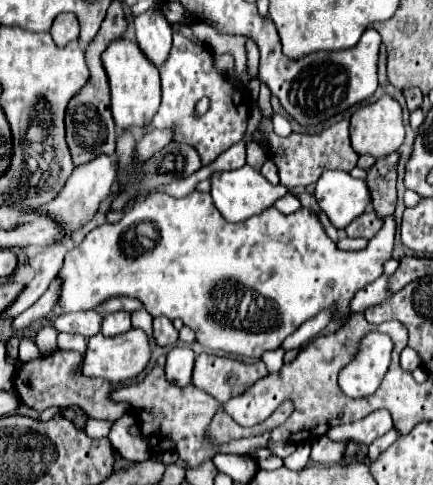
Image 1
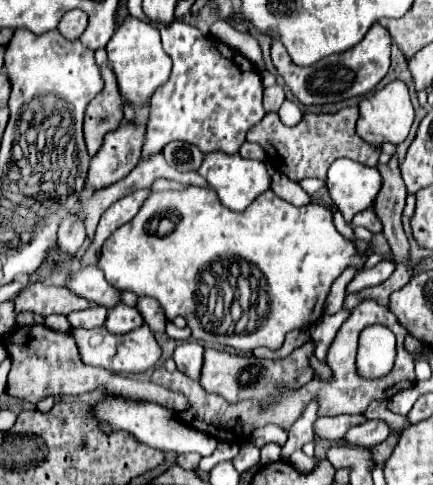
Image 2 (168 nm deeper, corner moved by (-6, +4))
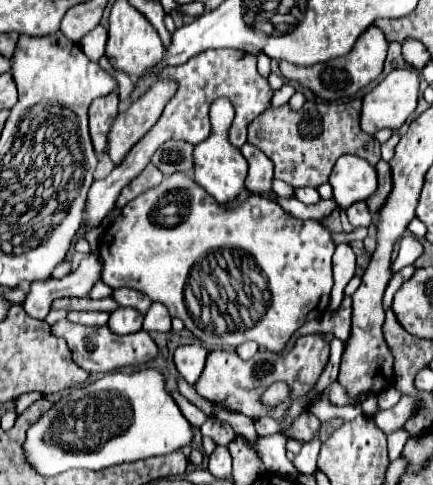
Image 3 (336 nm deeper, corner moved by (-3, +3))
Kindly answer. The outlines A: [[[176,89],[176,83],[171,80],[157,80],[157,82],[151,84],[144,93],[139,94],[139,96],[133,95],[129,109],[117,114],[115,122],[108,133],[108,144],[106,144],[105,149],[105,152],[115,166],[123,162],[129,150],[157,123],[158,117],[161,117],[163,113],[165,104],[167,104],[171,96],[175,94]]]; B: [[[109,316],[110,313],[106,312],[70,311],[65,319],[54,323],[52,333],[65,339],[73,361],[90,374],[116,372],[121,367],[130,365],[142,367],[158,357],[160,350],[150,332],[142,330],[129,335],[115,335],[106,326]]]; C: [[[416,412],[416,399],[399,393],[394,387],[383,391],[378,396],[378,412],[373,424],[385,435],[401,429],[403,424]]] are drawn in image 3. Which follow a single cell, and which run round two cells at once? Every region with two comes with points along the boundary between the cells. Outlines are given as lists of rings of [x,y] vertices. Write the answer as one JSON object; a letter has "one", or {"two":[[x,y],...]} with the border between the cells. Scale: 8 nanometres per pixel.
{"A":"one","B":{"two":[[65,318],[87,326],[105,326]]},"C":{"two":[[402,396],[391,408],[378,410]]}}

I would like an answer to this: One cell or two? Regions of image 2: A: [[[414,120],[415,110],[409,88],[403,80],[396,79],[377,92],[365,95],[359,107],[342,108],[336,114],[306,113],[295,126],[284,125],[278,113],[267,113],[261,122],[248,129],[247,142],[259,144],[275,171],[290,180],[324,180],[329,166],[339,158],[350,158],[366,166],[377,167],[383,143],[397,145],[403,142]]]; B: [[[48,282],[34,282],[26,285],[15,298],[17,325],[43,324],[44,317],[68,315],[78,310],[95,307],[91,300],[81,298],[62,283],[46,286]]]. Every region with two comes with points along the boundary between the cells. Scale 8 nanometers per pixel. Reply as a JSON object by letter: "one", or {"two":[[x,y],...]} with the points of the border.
{"A":{"two":[[359,107],[355,131],[370,143],[379,143],[381,145]]},"B":{"two":[[17,313],[24,310],[34,311],[43,317]]}}

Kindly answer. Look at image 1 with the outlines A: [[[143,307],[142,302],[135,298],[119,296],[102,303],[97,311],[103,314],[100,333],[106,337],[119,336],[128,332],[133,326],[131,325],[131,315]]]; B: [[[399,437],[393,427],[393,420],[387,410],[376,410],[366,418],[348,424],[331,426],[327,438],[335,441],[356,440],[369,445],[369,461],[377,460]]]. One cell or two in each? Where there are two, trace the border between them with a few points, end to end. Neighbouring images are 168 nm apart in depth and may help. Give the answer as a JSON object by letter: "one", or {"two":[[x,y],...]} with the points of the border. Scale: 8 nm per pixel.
{"A":{"two":[[103,315],[117,310],[125,310],[130,315]]},"B":{"two":[[392,426],[380,436],[368,444]]}}

